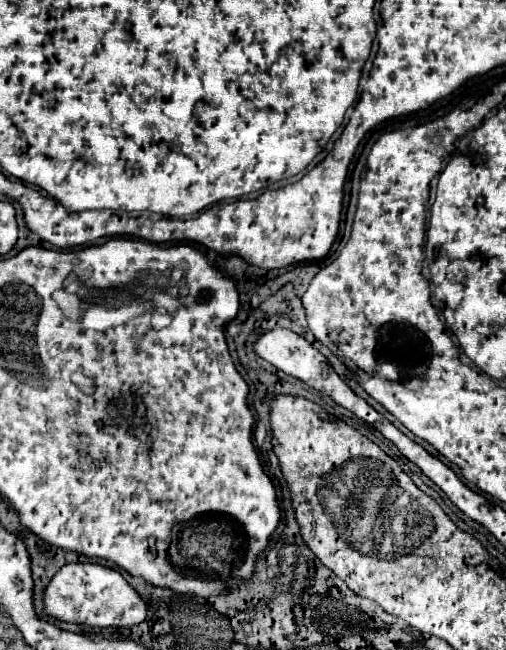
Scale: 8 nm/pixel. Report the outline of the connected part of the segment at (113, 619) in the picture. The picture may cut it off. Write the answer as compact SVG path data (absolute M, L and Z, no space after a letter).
M75 562L65 564L49 582L45 590L45 612L63 622L99 628L135 626L147 618L147 604L117 570L97 562Z

